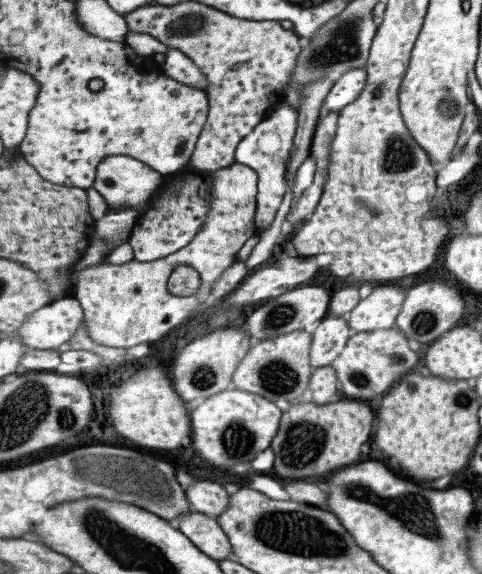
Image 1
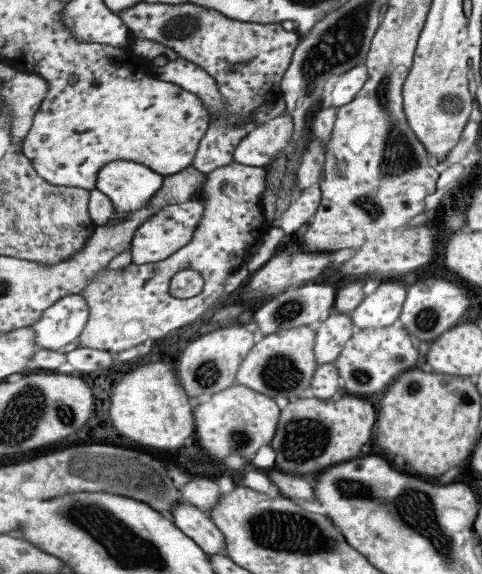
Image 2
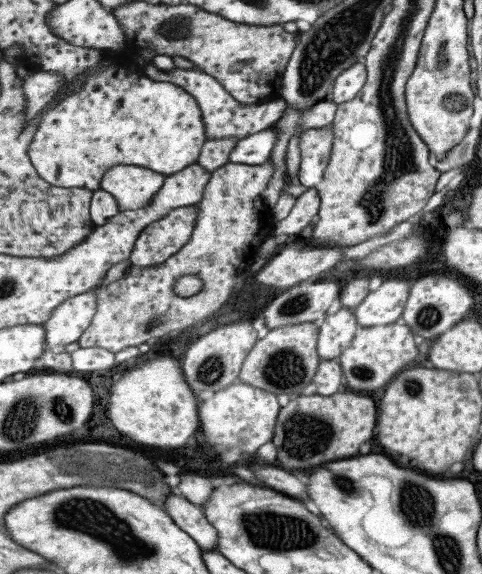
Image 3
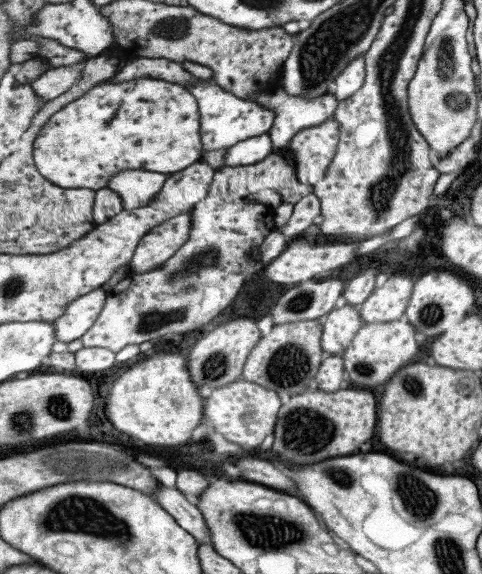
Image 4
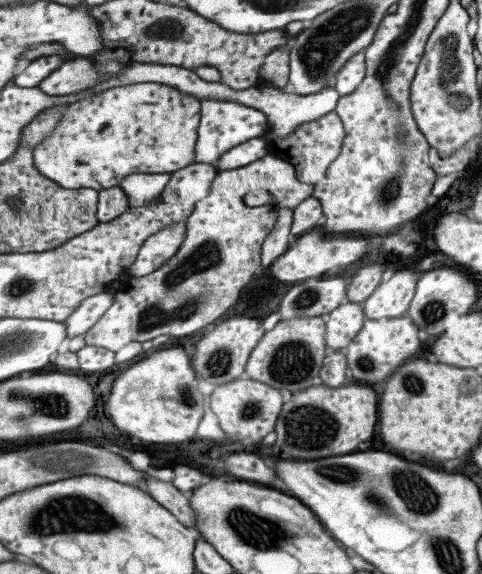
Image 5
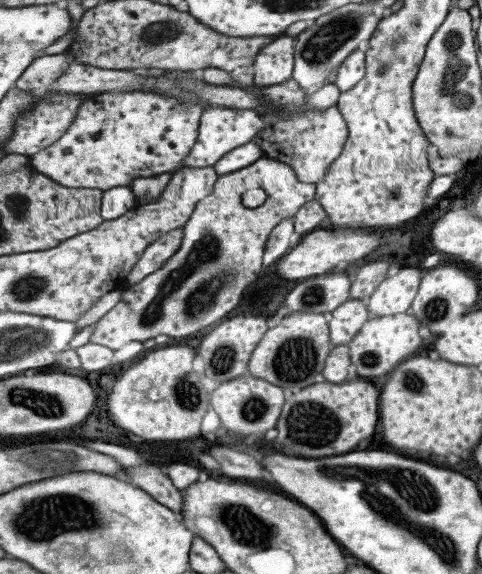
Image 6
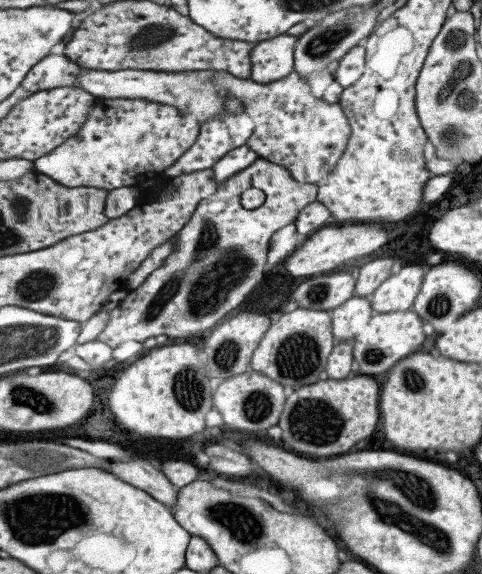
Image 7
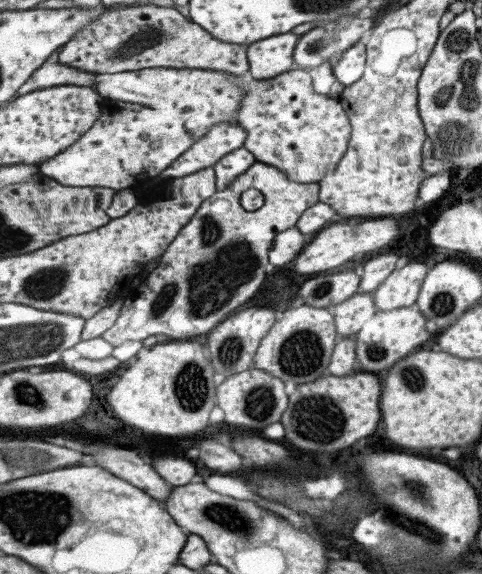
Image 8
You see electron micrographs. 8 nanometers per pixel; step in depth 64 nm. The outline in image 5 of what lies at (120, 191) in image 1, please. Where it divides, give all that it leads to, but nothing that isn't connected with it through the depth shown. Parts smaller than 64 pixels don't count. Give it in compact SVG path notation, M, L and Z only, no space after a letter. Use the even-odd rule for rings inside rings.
M133 173L127 175L119 186L129 196L130 208L136 209L154 203L171 180L171 175L167 173Z

